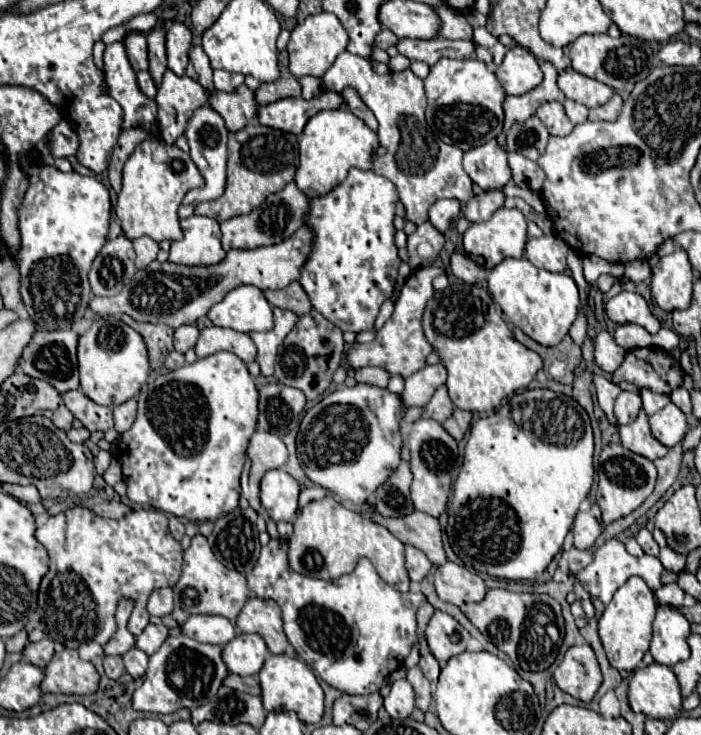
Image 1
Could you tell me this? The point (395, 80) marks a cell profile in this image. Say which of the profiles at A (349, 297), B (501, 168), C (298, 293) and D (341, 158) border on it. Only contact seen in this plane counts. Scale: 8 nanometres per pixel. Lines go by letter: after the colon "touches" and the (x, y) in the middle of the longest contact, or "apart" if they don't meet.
A: touches (389, 180)
B: touches (464, 170)
C: apart
D: touches (378, 138)

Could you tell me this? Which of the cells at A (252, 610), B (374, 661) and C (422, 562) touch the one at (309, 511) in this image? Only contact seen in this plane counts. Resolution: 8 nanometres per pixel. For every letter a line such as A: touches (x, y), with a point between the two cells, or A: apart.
A: apart
B: touches (345, 573)
C: touches (405, 565)

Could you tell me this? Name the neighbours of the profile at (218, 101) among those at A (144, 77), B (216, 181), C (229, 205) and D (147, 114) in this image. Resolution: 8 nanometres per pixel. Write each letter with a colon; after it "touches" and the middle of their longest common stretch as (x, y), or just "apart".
A: apart
B: touches (220, 115)
C: touches (243, 127)
D: apart

